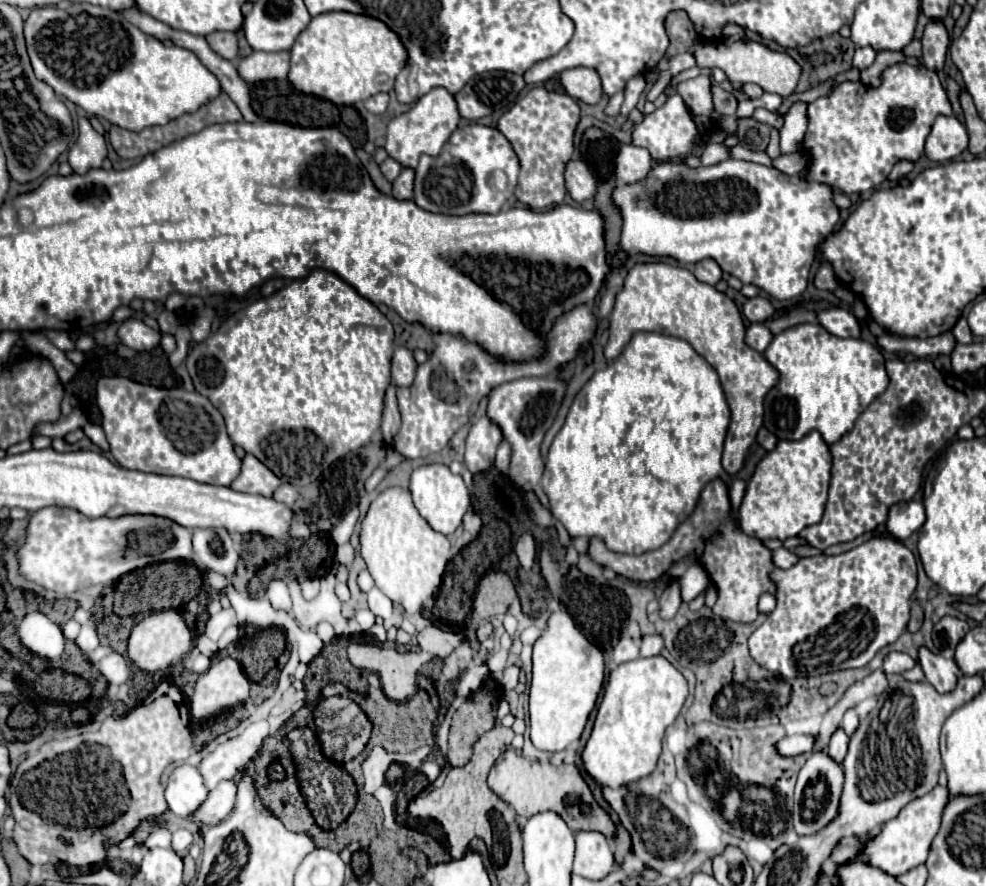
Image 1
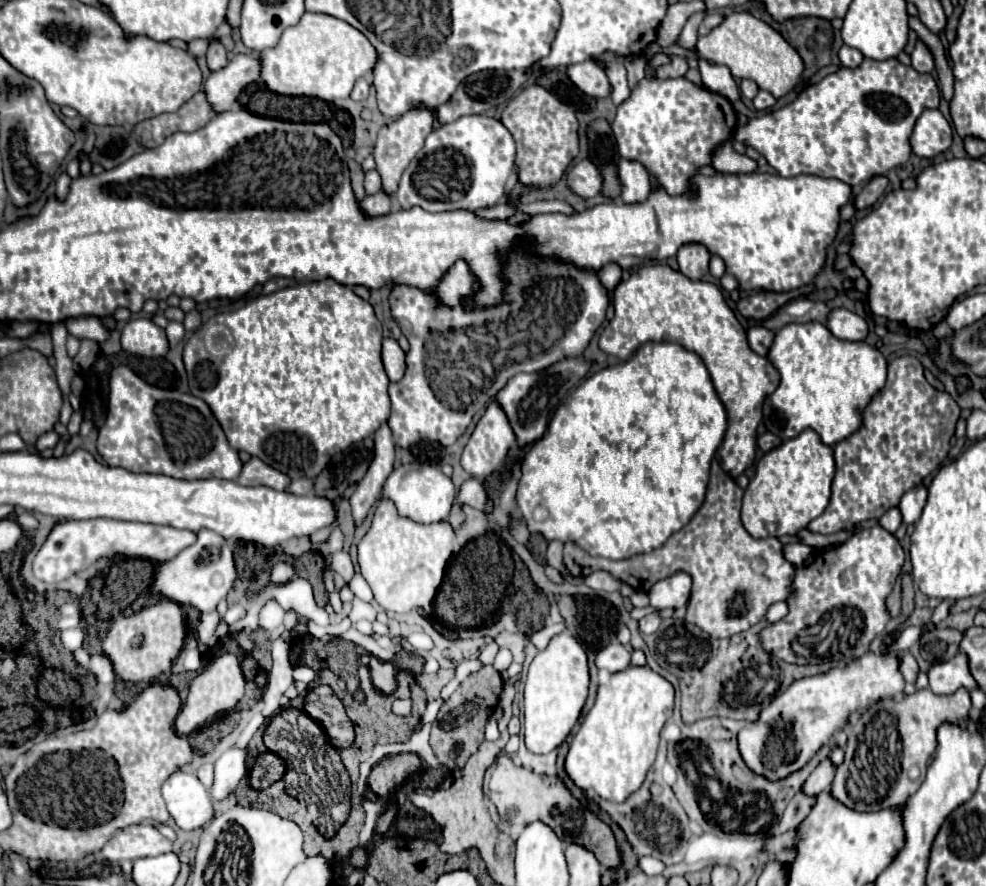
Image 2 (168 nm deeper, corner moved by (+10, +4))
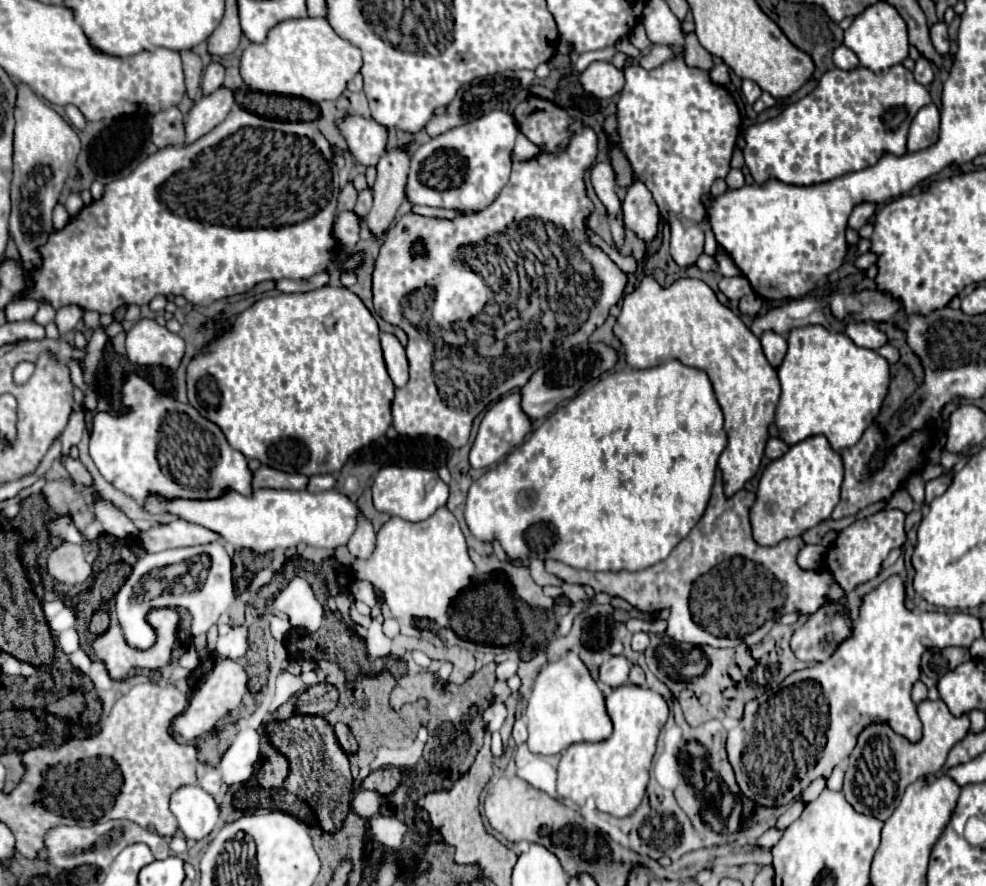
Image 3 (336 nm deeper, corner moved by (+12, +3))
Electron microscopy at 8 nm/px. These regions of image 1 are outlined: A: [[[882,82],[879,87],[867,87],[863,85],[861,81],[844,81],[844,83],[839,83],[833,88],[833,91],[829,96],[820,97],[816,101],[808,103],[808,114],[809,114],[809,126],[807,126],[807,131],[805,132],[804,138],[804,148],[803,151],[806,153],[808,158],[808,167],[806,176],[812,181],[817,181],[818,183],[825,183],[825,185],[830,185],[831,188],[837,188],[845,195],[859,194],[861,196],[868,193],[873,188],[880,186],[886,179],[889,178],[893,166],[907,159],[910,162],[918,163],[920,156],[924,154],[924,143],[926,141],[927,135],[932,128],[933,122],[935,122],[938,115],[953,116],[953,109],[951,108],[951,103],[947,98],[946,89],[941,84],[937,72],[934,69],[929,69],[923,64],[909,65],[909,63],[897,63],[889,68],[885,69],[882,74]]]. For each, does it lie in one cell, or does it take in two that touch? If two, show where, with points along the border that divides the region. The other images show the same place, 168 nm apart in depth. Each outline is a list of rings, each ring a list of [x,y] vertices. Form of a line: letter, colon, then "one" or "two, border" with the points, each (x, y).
A: one

